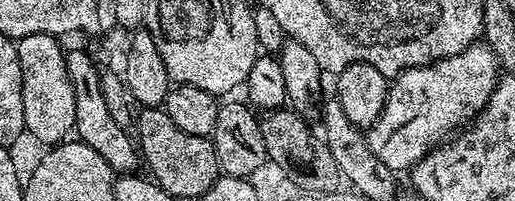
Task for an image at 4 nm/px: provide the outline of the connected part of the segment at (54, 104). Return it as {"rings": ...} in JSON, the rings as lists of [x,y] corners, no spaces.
{"rings":[[[28,34],[17,41],[24,94],[26,132],[34,135],[42,146],[57,146],[75,131],[76,98],[66,65],[63,41],[48,34]]]}

